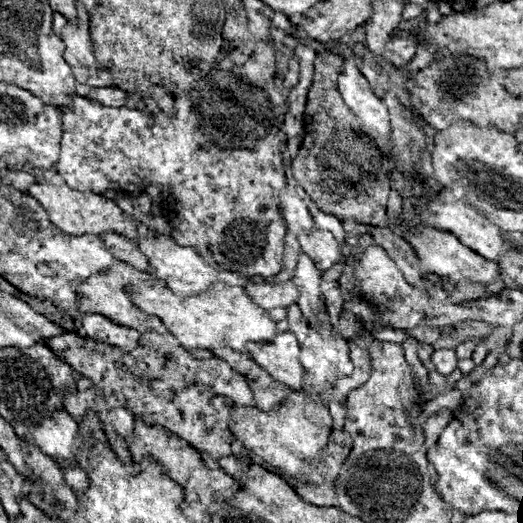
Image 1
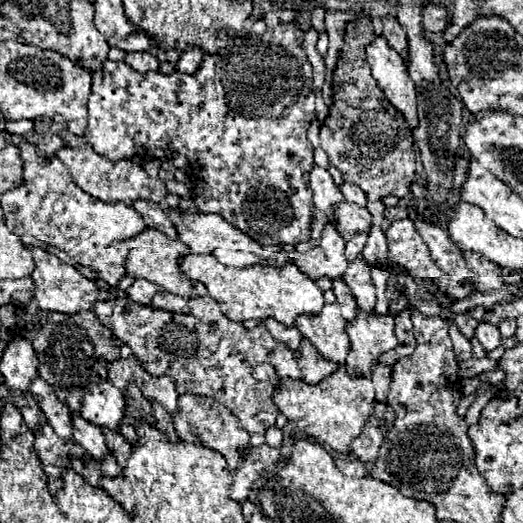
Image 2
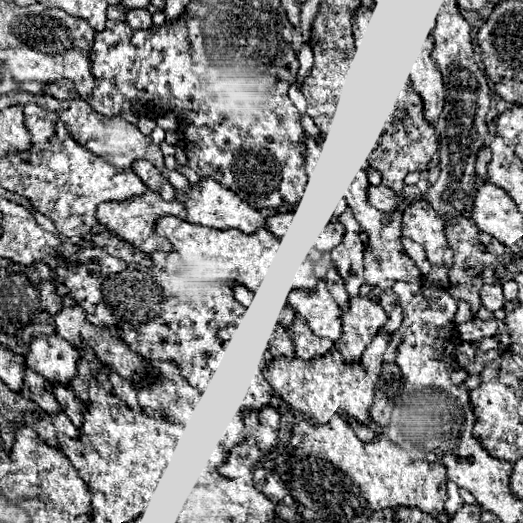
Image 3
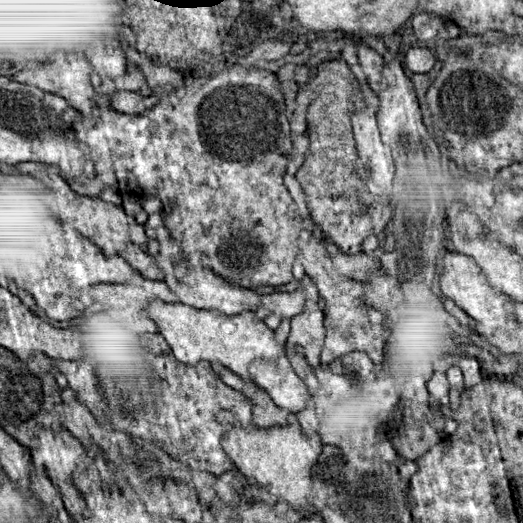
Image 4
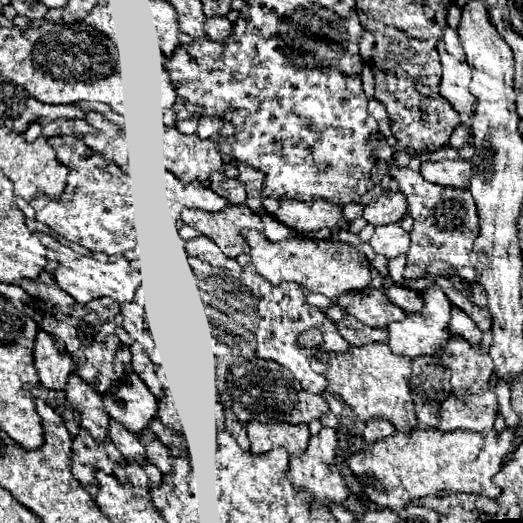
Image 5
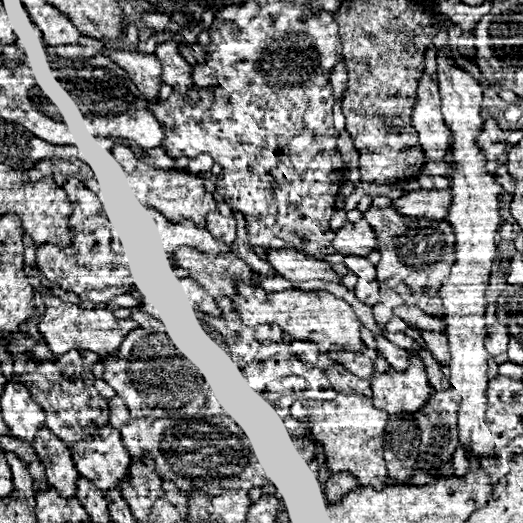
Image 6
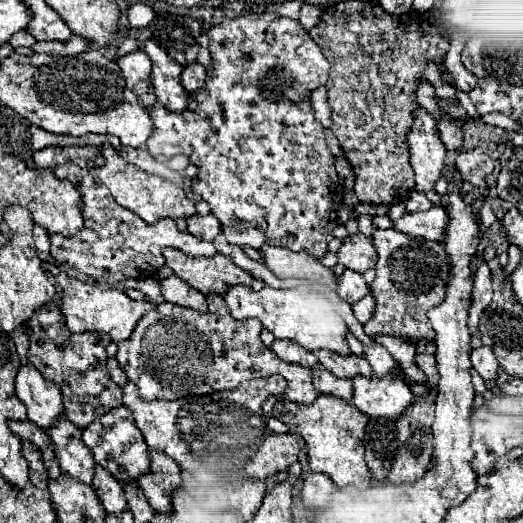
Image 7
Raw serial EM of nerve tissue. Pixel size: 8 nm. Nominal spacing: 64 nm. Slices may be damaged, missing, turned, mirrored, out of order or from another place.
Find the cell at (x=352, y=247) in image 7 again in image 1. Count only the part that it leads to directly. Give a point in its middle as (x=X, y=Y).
(x=268, y=295)

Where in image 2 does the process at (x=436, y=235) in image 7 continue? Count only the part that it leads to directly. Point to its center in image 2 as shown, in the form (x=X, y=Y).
(x=352, y=219)

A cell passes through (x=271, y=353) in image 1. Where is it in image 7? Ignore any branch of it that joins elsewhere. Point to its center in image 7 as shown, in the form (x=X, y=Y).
(x=345, y=368)

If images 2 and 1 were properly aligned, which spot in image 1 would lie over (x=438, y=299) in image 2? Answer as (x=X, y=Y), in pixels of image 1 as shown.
(x=394, y=325)

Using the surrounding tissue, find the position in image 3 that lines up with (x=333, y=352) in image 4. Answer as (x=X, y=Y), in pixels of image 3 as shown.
(x=372, y=283)

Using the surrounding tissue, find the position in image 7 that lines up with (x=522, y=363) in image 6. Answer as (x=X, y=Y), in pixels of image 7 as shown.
(x=509, y=384)

